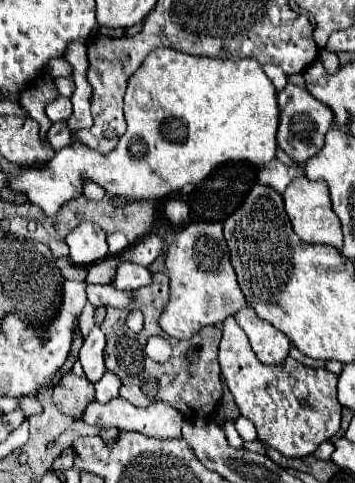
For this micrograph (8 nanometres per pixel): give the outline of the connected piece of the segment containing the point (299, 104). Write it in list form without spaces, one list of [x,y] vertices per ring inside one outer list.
[[[287,84],[281,92],[277,92],[279,104],[279,128],[277,128],[277,144],[299,164],[305,164],[319,148],[323,146],[327,130],[333,126],[333,112],[323,102],[313,98],[305,88]]]

